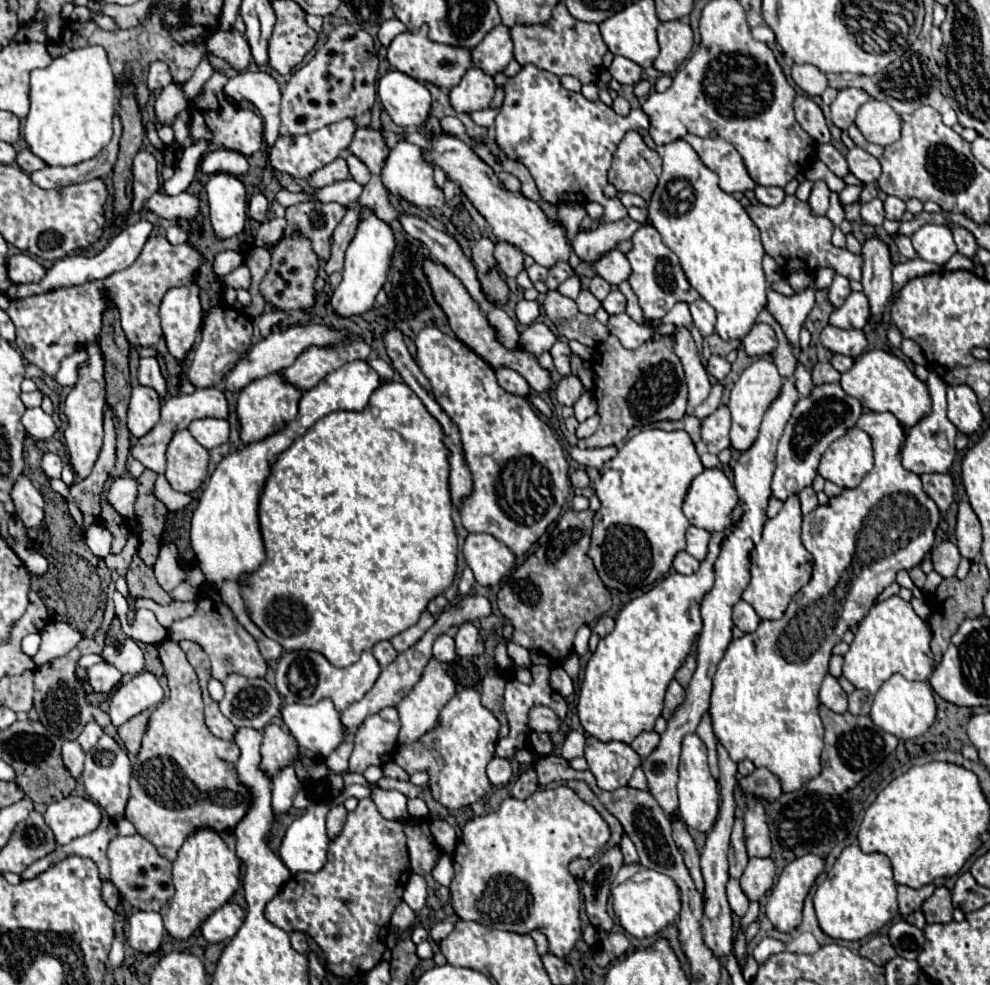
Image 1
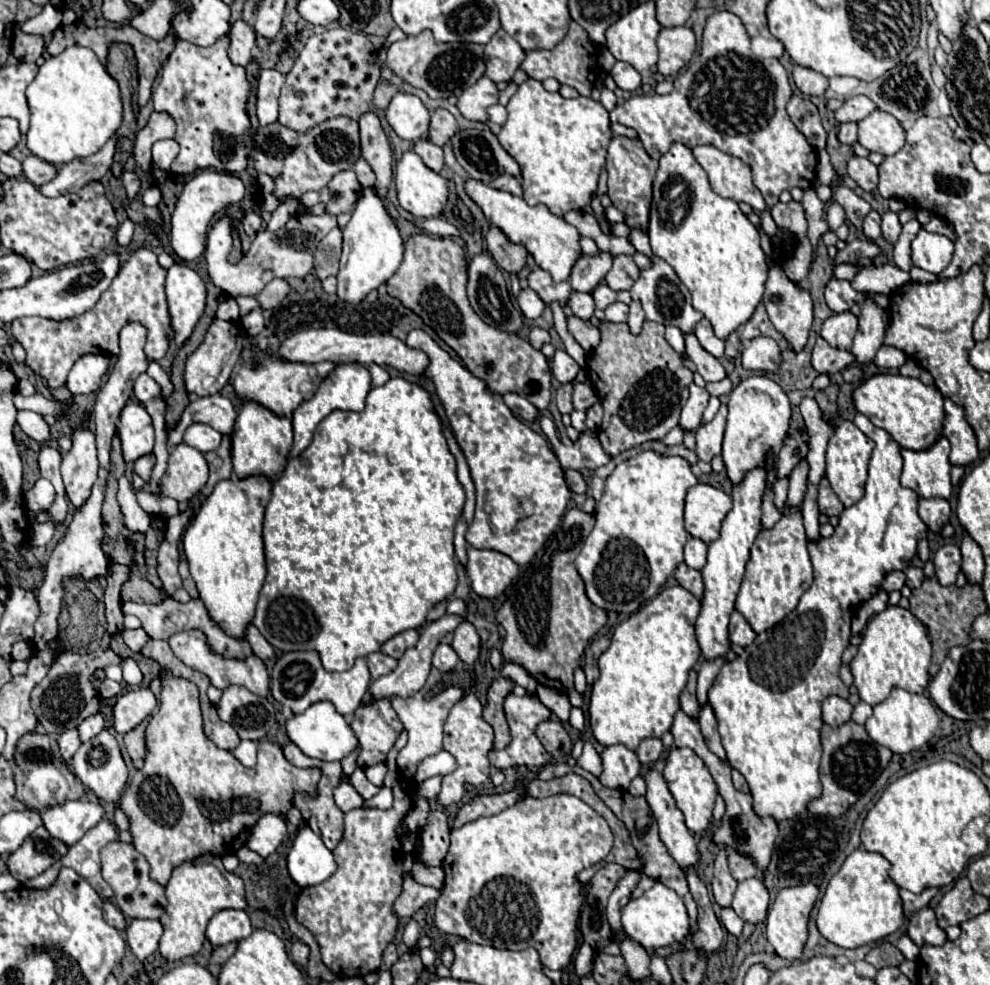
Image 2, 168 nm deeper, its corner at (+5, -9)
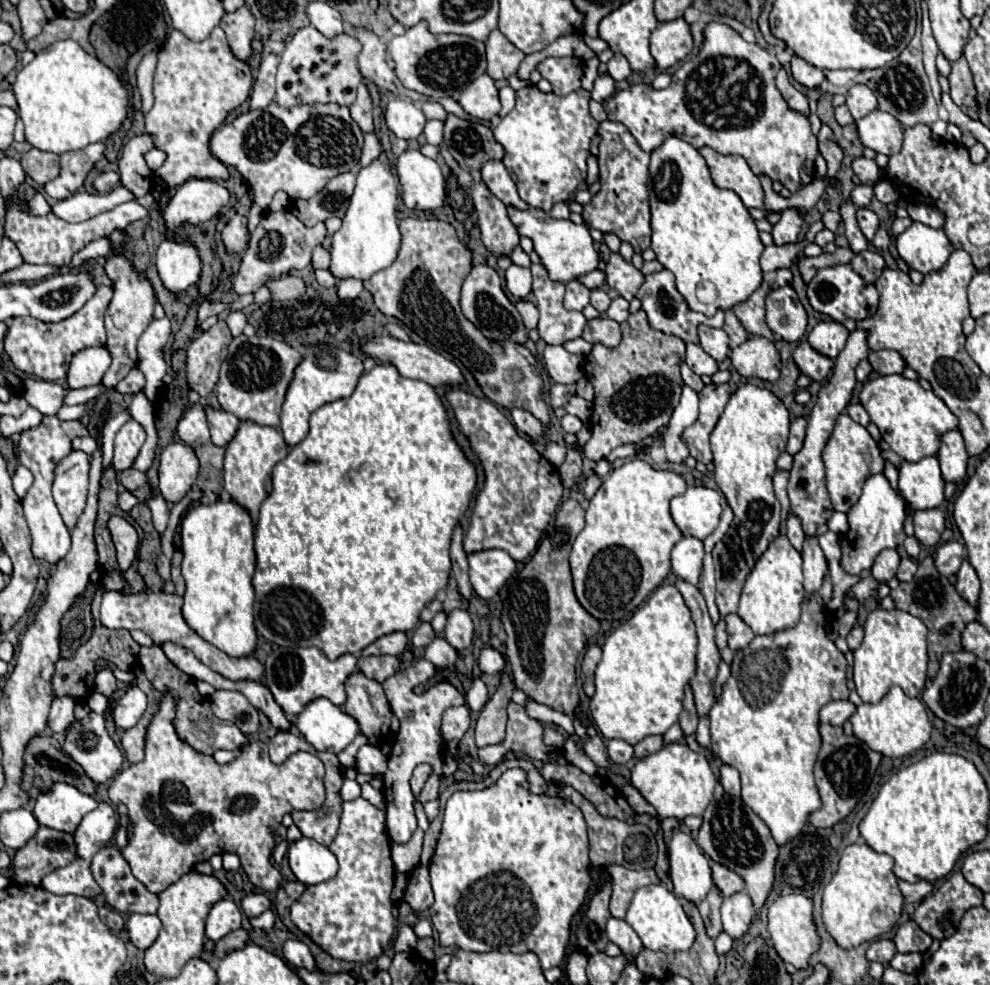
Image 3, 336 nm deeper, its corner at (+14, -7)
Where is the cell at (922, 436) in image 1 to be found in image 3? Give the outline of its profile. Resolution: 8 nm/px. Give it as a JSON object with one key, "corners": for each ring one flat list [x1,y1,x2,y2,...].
{"corners":[[923,457,921,461,901,461,899,465,899,491,909,501,911,509,931,509,945,501,945,479,939,469,939,459]]}

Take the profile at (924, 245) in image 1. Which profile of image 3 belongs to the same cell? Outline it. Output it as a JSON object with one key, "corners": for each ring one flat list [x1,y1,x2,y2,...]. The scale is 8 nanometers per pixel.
{"corners":[[911,223,911,227,897,237,897,251,911,269,925,275,945,265,945,237,943,229]]}

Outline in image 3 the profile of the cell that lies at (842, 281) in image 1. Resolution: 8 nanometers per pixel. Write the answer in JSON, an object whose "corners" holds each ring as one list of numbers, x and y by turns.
{"corners":[[849,265,821,269,807,285,807,297,809,297,809,303,815,311,825,313,839,323,843,323,847,317,851,317,855,321,867,319,877,311,877,303,879,303,879,295,877,295,875,285,861,279]]}

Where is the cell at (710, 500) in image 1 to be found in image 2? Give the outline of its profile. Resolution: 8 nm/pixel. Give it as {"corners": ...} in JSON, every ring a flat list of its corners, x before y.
{"corners":[[694,485,686,493,686,509,684,509,684,523,686,531,702,539,704,543,710,543,718,539,720,525,726,513,732,509,732,497,726,495,720,489,714,489,712,485]]}

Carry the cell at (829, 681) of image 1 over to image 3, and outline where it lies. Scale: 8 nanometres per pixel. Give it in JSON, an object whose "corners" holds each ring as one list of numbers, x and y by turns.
{"corners":[[829,701,827,705,821,707,819,717,821,717,821,723,843,725,853,713,855,713,855,705,851,701]]}

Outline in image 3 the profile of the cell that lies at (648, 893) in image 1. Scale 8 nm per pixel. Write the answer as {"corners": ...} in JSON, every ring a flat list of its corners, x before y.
{"corners":[[663,885,641,887,633,895,633,901,627,909,625,921,635,929,635,933,643,941,643,947,647,947,651,951,663,951,663,953,685,951,693,945,693,939,695,939,695,929,693,929,691,921,687,919,681,903]]}

